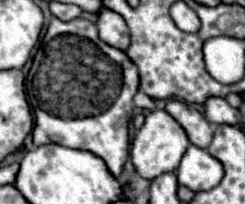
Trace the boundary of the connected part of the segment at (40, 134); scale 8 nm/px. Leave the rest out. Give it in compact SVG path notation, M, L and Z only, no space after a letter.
M54 17L42 47L46 63L38 67L28 89L28 103L34 109L34 145L58 143L70 149L90 151L104 159L108 171L118 179L130 155L132 99L140 81L136 65L124 51L106 45L98 37L96 25L82 17L72 21Z

